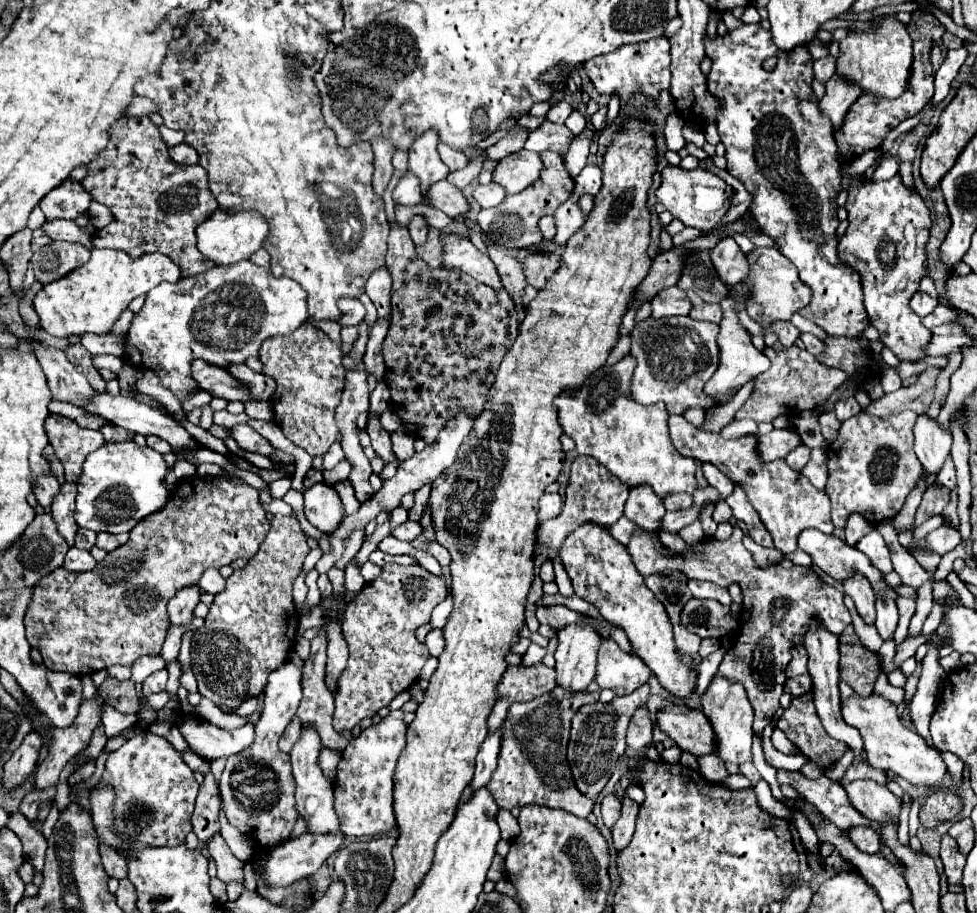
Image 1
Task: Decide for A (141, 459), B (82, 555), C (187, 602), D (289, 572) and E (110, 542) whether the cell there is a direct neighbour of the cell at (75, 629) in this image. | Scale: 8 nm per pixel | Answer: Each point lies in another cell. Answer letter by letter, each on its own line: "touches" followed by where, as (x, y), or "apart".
A: touches (149, 514)
B: touches (80, 571)
C: touches (174, 596)
D: touches (263, 540)
E: touches (122, 545)

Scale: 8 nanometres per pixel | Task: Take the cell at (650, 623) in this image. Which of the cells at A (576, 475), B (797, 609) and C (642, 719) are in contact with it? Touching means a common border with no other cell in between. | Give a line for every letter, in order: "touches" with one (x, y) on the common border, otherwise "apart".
A: touches (578, 527)
B: touches (633, 562)
C: apart

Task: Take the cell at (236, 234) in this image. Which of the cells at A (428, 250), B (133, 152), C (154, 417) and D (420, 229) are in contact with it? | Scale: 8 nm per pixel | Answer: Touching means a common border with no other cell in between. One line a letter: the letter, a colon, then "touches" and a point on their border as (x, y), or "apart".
A: apart
B: touches (196, 237)
C: apart
D: apart

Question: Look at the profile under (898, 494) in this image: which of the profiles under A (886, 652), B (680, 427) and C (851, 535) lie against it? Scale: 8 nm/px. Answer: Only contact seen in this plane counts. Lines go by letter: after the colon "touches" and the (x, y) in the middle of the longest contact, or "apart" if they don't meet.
A: apart
B: touches (829, 509)
C: touches (860, 514)

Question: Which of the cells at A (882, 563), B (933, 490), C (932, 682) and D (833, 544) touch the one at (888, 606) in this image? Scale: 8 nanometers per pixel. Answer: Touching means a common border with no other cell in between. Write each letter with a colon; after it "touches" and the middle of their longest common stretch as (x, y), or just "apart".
A: apart
B: apart
C: apart
D: touches (886, 596)

